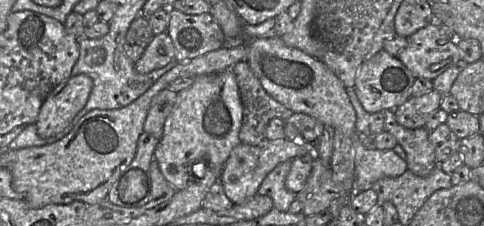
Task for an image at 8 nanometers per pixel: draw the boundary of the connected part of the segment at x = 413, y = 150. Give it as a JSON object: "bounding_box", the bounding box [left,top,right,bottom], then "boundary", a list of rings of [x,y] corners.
{"bounding_box":[384,110,437,177],"boundary":[[[386,110],[384,131],[393,135],[406,152],[407,168],[415,175],[425,177],[437,166],[430,131],[425,127],[408,129],[401,126],[395,112]]]}

